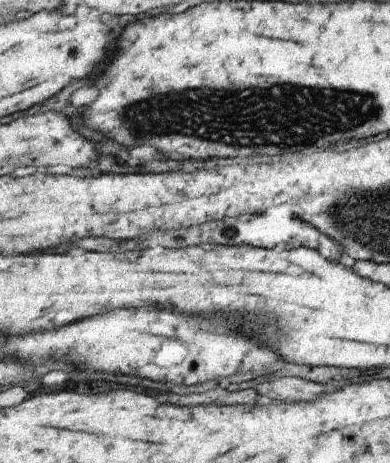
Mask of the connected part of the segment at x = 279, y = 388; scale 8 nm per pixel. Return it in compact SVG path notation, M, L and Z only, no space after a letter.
M280 378L272 382L264 382L260 386L260 392L264 396L276 398L276 400L286 400L286 402L310 402L318 398L324 392L322 384L314 384L302 378Z

